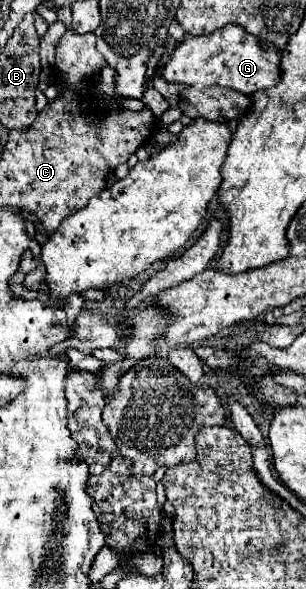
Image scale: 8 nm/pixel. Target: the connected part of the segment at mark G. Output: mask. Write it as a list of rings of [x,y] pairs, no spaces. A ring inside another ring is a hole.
[[[225,25],[217,33],[205,37],[189,37],[179,43],[171,59],[163,65],[161,77],[167,83],[177,83],[183,87],[229,87],[245,95],[253,95],[257,89],[267,89],[279,83],[279,63],[281,53],[273,47],[269,51],[261,49],[257,37],[245,33],[239,25]]]

